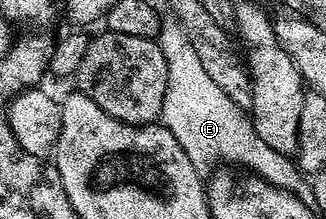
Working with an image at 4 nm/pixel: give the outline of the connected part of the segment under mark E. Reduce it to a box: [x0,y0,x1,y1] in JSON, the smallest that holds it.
[155,18,303,190]

